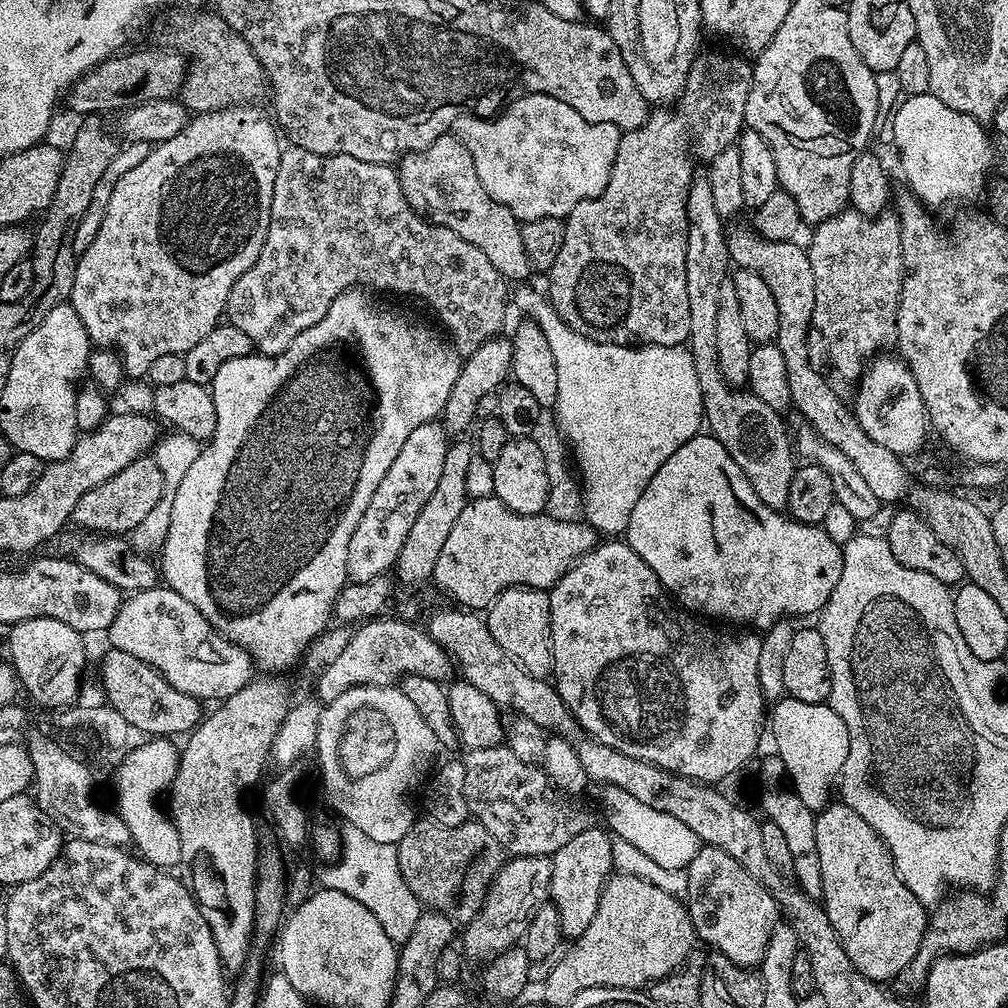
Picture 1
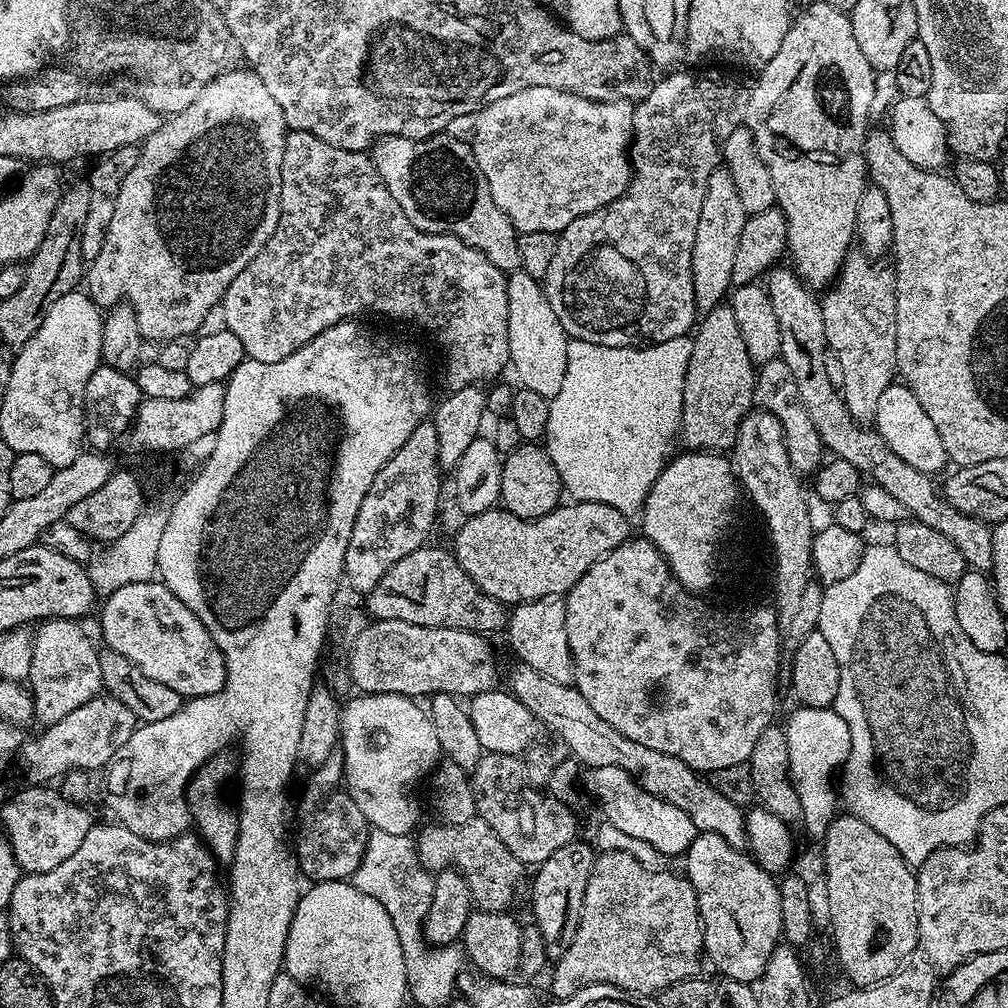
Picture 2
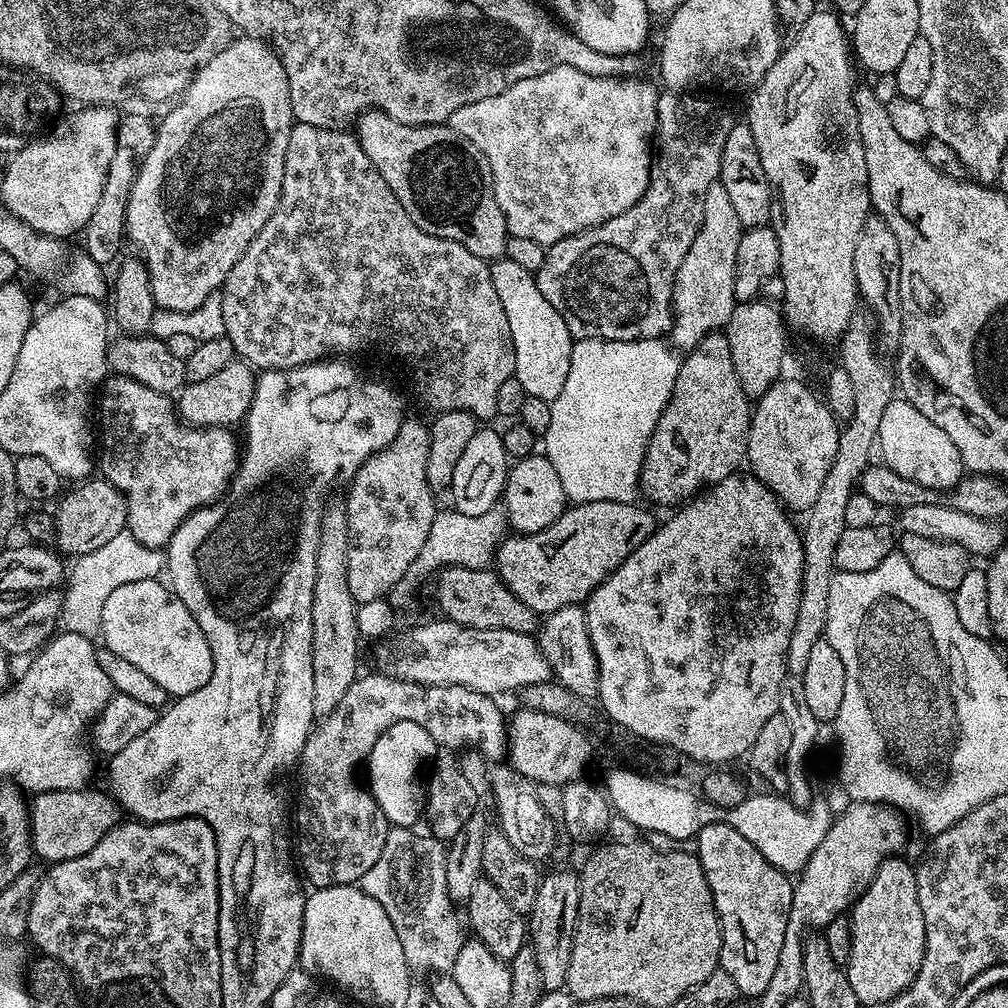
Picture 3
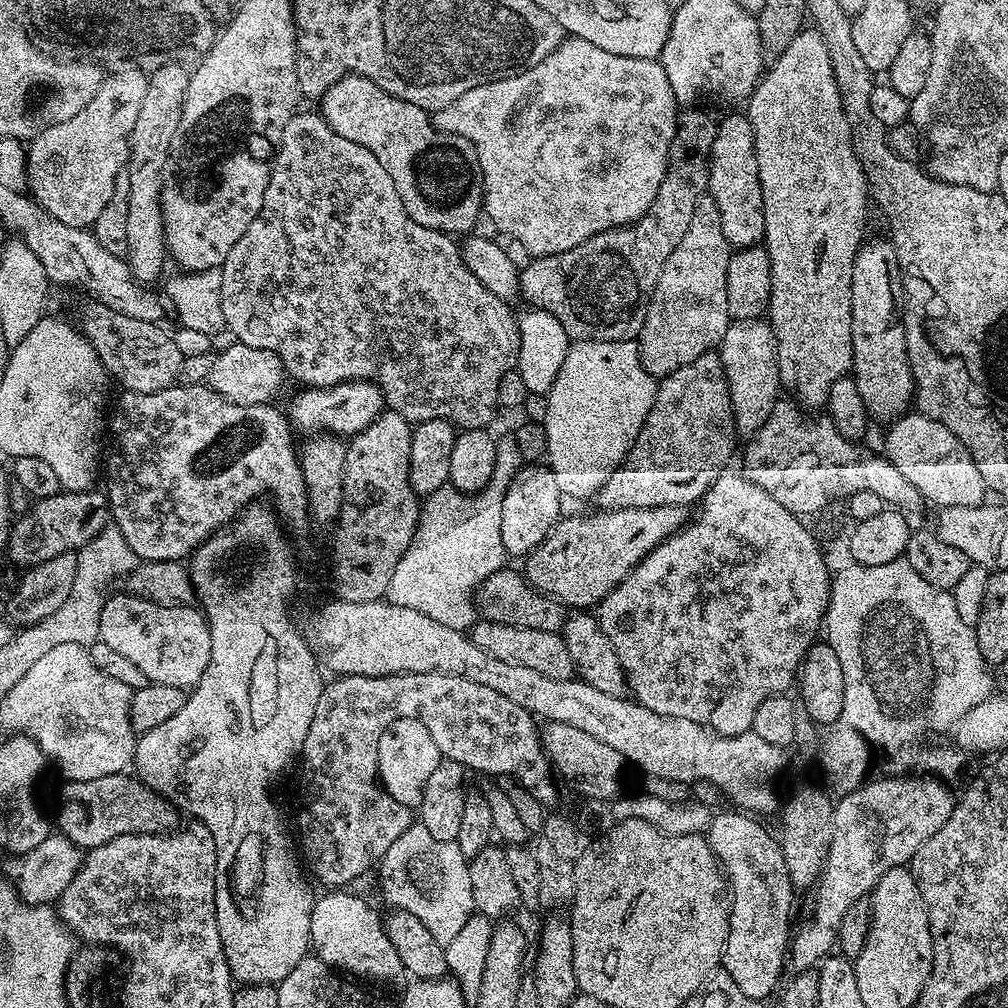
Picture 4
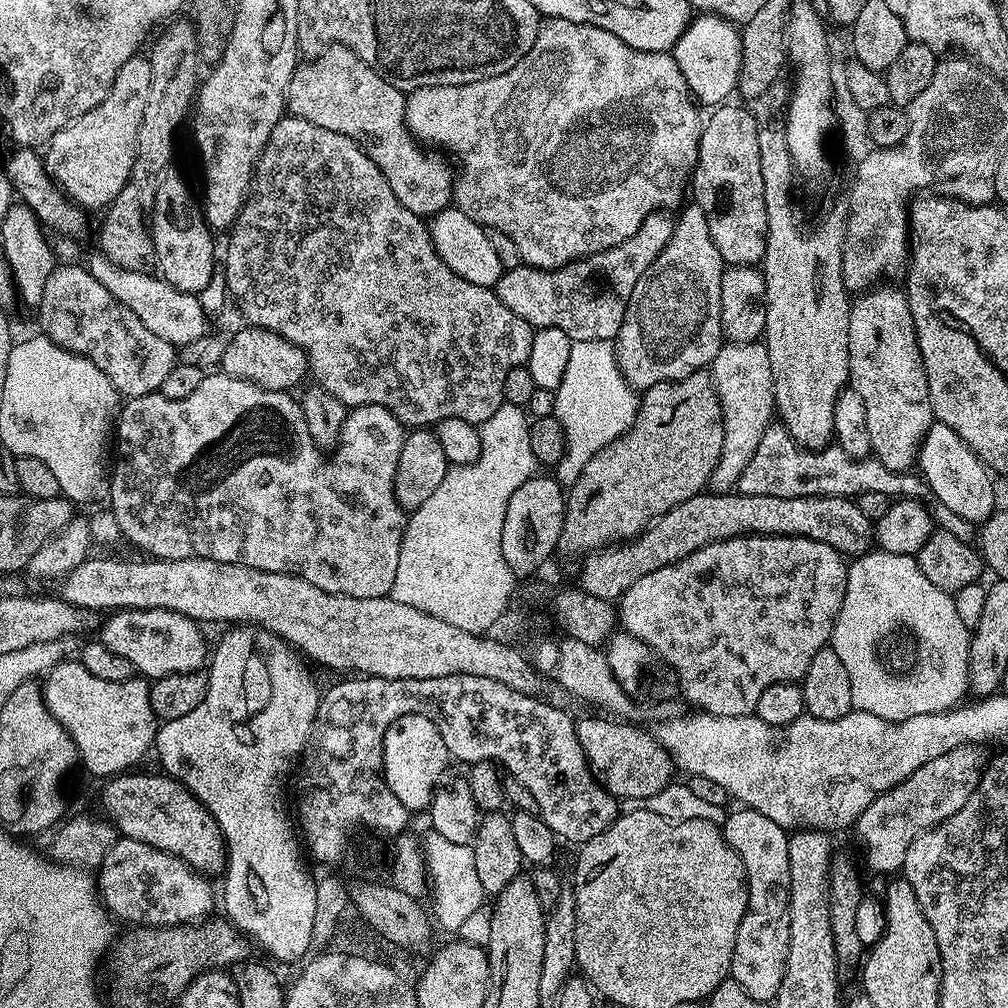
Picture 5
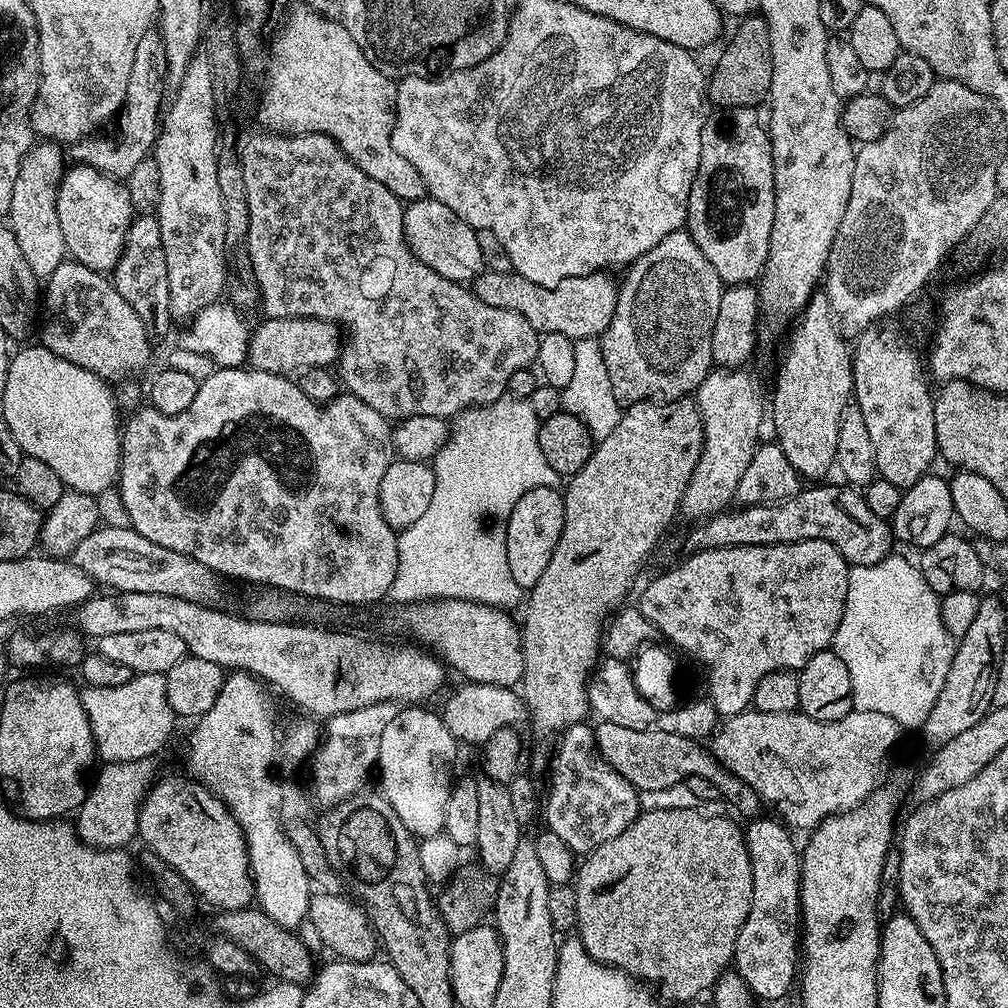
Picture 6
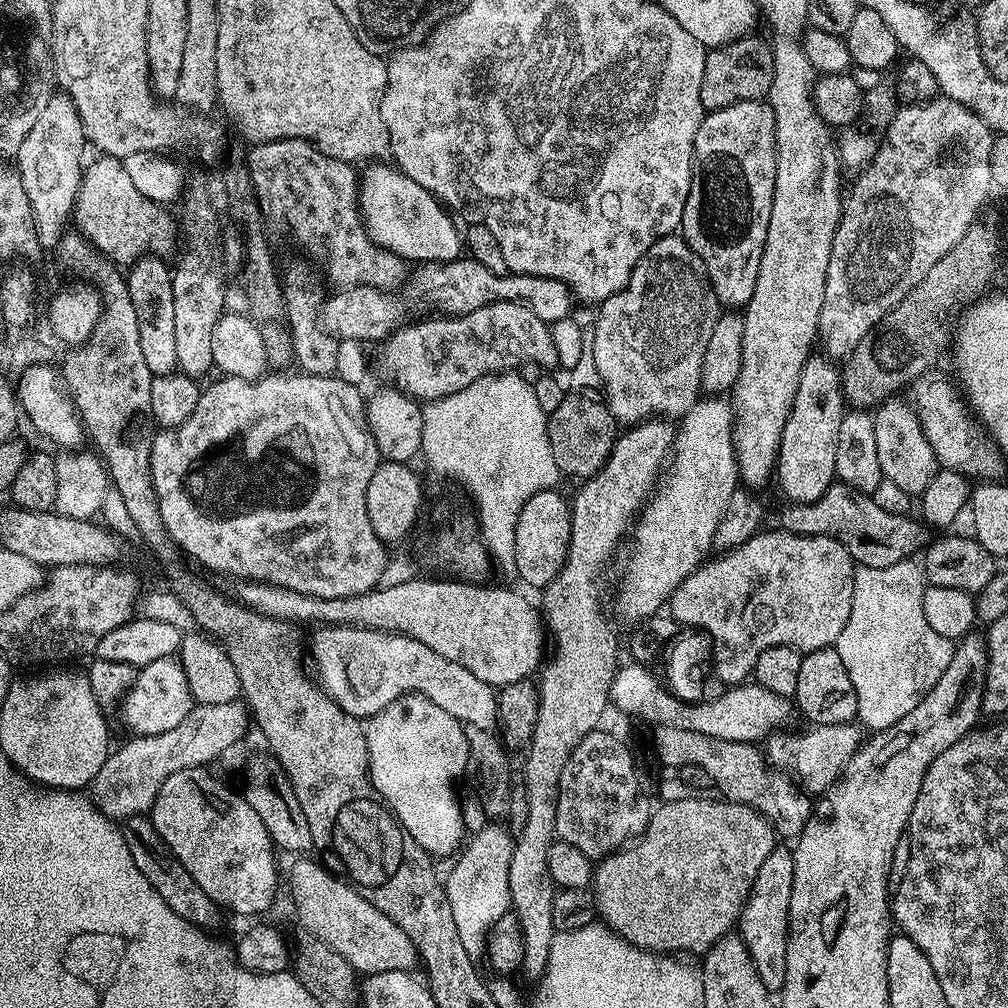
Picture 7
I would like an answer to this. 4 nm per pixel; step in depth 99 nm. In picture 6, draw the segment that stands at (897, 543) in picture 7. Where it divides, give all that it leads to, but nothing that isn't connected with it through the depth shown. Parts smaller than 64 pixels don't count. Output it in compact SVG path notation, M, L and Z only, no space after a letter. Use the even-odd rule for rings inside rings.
M828 483L805 487L789 500L782 500L778 504L755 504L749 508L736 506L701 519L697 523L700 525L688 536L687 551L694 553L705 552L708 548L751 544L770 546L821 540L830 542L830 546L837 548L842 558L852 566L870 566L885 560L894 545L889 521L878 518L878 514L866 506L863 495L855 487Z

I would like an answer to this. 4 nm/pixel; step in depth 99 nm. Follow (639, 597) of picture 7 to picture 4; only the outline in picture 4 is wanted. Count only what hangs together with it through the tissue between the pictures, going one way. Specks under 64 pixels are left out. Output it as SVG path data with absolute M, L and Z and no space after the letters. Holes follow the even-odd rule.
M764 318L729 323L718 351L730 390L737 433L741 437L751 438L762 426L762 422L770 418L770 410L774 410L782 392L774 330Z

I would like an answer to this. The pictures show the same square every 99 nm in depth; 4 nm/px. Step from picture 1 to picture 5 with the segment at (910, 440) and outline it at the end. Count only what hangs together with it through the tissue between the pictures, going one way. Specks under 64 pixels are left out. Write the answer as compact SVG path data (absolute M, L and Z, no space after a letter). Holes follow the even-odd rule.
M936 422L925 433L924 441L920 443L918 472L934 499L975 526L997 511L993 473L973 454L970 446L966 446L966 442L962 442L962 438L950 430L950 426Z

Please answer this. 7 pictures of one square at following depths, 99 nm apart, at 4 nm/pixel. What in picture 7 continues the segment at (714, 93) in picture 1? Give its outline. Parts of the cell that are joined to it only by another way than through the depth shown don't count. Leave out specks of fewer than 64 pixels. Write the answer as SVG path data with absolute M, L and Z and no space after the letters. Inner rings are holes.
M461 258L449 262L428 262L417 268L420 269L417 272L415 269L410 276L412 292L426 307L433 308L436 311L433 313L439 314L441 317L470 314L474 310L482 310L482 306L490 306L494 302L514 302L526 306L526 310L530 310L530 314L534 314L534 318L540 318L544 324L549 326L559 320L569 319L573 315L574 297L572 291L554 278L542 278L521 272L509 272L506 276L493 274L490 270L486 270L486 266L482 266L482 262L471 258Z

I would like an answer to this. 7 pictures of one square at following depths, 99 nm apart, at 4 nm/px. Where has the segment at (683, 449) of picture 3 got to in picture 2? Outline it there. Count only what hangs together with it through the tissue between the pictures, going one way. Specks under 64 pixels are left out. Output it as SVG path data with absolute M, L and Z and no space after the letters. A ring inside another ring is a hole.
M722 303L703 313L694 328L692 353L686 366L680 419L685 449L717 454L727 453L731 449L740 432L740 423L753 411L757 371L757 365L752 363L746 350L746 342L742 342L738 322L734 322L732 307Z

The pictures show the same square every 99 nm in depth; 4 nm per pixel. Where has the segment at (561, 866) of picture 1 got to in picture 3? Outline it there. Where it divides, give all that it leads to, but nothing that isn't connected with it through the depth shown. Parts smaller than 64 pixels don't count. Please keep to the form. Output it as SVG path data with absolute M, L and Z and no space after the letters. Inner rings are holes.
M560 868L557 872L544 872L540 878L538 894L534 894L534 906L526 913L526 928L530 933L530 943L534 950L534 958L538 958L538 971L542 973L544 992L559 992L568 983L570 954L576 933L578 918L578 902L580 901L580 878L575 871Z

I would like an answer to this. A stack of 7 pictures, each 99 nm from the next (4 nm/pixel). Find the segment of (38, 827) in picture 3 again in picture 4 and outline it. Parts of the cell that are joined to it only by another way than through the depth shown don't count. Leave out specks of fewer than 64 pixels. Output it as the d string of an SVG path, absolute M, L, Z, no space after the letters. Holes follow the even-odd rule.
M119 772L106 778L73 780L63 785L60 792L60 809L54 816L59 835L76 844L81 850L97 848L122 834L154 834L177 827L176 805L160 796L135 775Z

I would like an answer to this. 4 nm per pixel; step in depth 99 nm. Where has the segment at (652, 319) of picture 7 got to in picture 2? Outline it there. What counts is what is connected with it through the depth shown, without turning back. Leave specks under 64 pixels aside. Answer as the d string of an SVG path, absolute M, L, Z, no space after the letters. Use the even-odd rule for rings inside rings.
M717 166L706 182L706 198L702 198L702 218L698 218L698 234L692 251L692 281L696 307L701 313L725 303L733 287L734 253L738 251L738 234L746 226L750 213L738 198L734 178L727 168Z

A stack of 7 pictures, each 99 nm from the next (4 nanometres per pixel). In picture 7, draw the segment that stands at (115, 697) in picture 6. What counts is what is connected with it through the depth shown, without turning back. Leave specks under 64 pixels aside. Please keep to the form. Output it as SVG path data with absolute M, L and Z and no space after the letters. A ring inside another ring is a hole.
M167 656L158 658L158 662L150 662L136 673L132 688L124 695L119 705L124 715L124 724L129 733L137 736L153 736L166 734L166 730L174 730L178 722L182 722L192 713L194 701L190 694L188 679L179 659Z

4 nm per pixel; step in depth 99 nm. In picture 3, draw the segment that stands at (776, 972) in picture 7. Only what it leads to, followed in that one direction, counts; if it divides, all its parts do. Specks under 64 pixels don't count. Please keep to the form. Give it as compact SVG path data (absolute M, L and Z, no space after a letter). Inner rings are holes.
M728 824L705 826L696 835L694 845L694 854L706 874L706 882L710 886L712 901L720 919L720 968L730 974L730 978L734 978L734 986L741 997L759 998L766 986L770 986L770 978L774 978L774 970L778 967L778 958L786 942L786 922L792 905L793 881L787 873L771 865L749 839L742 838Z

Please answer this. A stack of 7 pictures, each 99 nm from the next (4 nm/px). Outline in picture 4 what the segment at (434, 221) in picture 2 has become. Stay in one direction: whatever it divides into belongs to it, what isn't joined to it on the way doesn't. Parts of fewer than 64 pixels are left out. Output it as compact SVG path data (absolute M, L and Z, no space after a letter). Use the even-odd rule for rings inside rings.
M345 74L319 97L319 115L330 128L358 146L366 146L394 182L406 214L430 230L468 234L482 220L484 179L478 154L466 138L440 132L423 108L400 100L364 76Z

